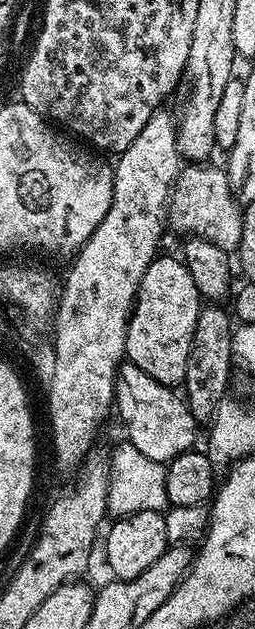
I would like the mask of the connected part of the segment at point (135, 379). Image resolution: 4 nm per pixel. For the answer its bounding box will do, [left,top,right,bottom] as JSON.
[114,361,192,455]

